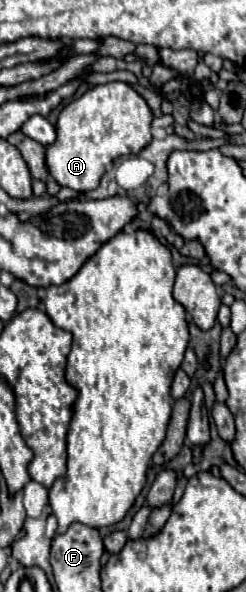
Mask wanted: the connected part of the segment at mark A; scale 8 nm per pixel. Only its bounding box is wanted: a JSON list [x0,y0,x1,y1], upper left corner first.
[47,81,153,191]

